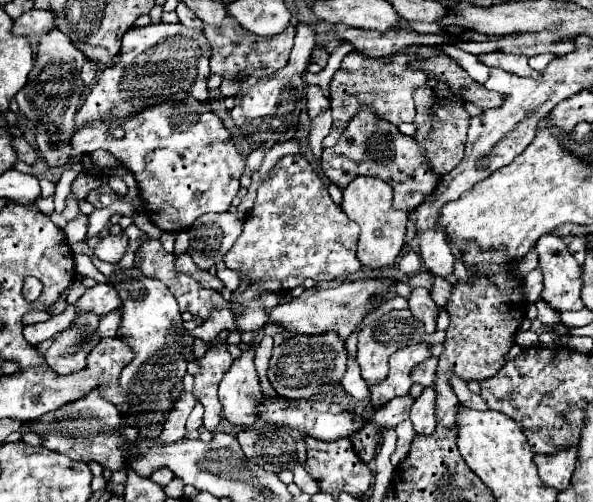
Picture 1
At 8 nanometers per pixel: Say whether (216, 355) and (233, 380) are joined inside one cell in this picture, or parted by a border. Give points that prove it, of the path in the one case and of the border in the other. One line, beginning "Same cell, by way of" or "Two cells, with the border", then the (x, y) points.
Two cells, with the border (222, 417), (218, 387), (223, 376), (231, 368), (234, 361)

